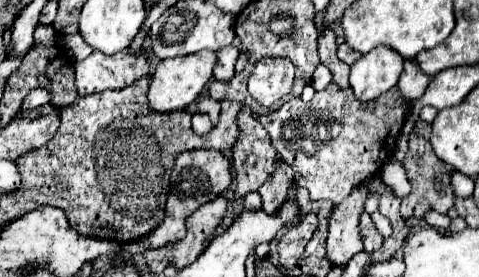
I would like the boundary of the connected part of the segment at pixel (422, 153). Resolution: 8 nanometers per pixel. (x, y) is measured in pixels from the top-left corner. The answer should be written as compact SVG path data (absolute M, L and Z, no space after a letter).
M418 121L414 131L410 133L410 151L406 153L402 165L406 169L406 175L410 179L410 185L412 185L412 191L410 195L406 195L402 199L402 217L404 219L410 219L412 217L412 211L414 211L414 205L420 201L420 199L428 199L432 209L438 211L438 213L446 213L452 205L454 205L454 193L452 193L452 187L450 187L450 179L448 179L448 173L452 175L452 167L442 163L434 151L432 151L432 145L430 145L430 123L426 121Z

